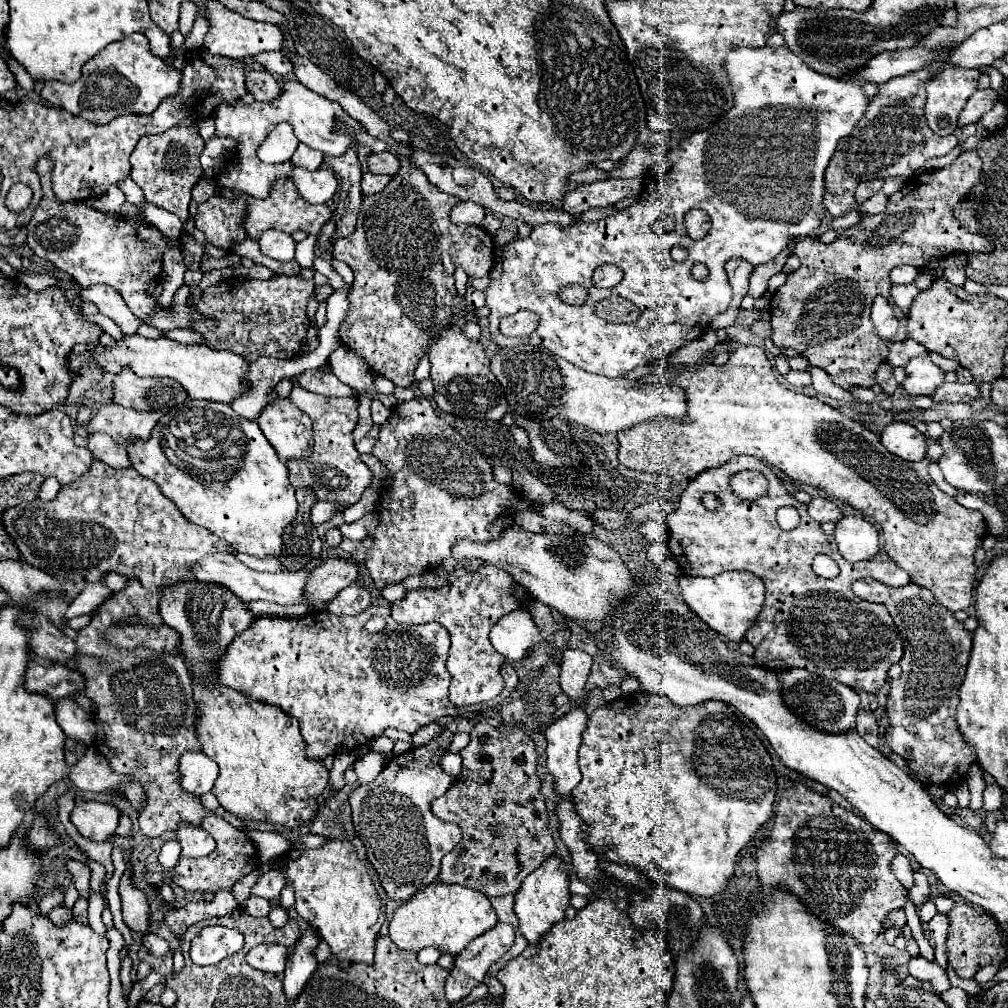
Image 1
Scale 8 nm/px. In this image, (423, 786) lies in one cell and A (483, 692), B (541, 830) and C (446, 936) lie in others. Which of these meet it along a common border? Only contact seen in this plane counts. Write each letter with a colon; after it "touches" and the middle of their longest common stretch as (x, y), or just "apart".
A: apart
B: touches (448, 822)
C: touches (420, 889)

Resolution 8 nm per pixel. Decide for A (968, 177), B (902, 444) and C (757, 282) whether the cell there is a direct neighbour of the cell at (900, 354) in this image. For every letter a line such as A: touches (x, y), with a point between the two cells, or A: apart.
A: touches (888, 352)
B: apart
C: apart

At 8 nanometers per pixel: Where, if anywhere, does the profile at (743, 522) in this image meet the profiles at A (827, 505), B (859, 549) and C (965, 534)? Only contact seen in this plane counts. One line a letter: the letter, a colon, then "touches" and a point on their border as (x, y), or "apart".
A: touches (810, 516)
B: touches (845, 559)
C: touches (728, 462)

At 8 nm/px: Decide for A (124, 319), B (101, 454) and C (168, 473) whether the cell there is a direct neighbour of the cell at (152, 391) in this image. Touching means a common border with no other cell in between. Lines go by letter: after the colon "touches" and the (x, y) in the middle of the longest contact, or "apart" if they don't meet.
A: apart
B: apart
C: touches (174, 406)

